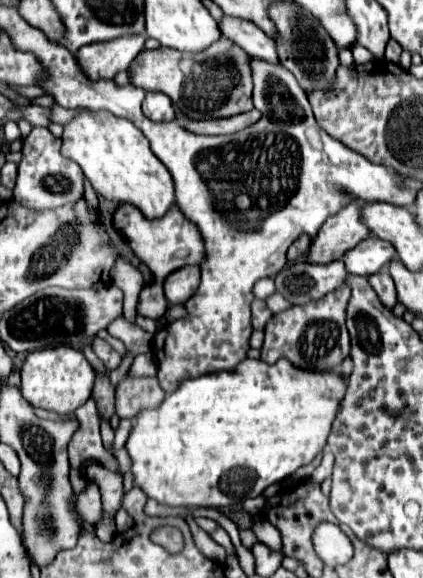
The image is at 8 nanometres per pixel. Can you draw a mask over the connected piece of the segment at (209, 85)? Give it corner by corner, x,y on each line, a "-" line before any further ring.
220,37
204,53
190,55
170,47
142,51
128,67
134,87
166,93
178,109
190,119
232,117
252,109
252,71
248,53
226,37

